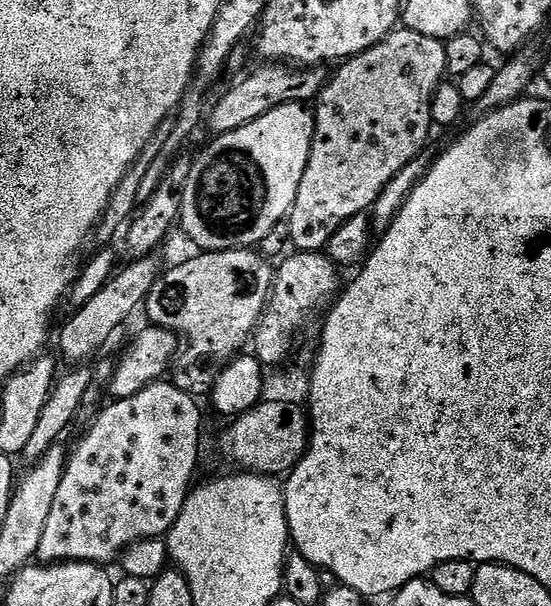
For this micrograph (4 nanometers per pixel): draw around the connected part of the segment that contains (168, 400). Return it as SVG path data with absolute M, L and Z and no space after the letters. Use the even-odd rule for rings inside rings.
M157 382L134 394L134 398L108 402L95 413L96 421L85 430L76 449L67 453L62 482L58 482L58 494L54 494L50 518L46 518L46 530L42 530L42 542L36 551L41 565L108 566L134 542L167 537L188 500L194 484L192 474L200 460L200 408L194 397L175 383Z

